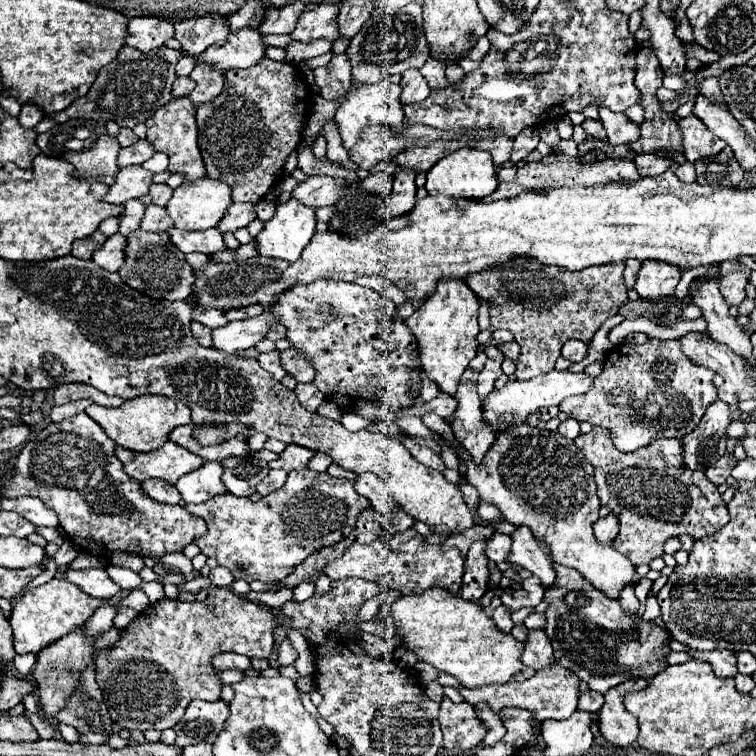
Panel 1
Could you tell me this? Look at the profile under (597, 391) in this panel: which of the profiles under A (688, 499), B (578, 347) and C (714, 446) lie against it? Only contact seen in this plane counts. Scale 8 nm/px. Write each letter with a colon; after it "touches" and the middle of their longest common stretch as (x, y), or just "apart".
A: touches (632, 450)
B: apart
C: touches (699, 421)

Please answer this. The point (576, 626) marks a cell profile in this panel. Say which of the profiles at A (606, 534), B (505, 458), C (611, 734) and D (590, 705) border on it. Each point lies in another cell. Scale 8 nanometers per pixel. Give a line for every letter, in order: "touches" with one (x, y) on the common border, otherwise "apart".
A: apart
B: touches (587, 580)
C: touches (625, 681)
D: touches (597, 692)

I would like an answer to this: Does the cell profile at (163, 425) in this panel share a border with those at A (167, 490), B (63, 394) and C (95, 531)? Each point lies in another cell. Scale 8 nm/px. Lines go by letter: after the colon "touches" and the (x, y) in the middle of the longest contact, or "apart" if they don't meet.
A: apart
B: touches (107, 406)
C: touches (101, 428)

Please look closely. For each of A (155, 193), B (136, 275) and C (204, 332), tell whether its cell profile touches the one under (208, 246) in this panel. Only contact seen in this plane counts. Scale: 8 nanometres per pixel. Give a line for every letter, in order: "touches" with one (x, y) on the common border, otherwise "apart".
A: apart
B: touches (174, 244)
C: apart

